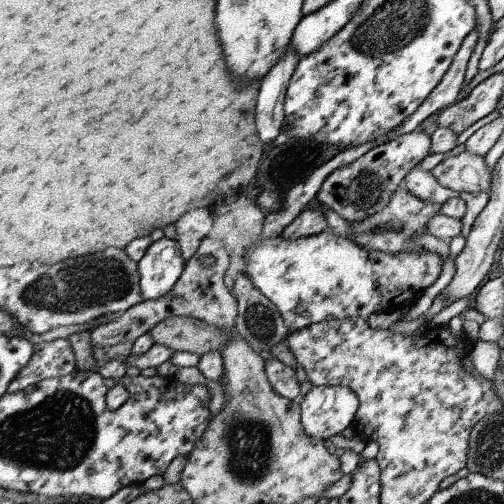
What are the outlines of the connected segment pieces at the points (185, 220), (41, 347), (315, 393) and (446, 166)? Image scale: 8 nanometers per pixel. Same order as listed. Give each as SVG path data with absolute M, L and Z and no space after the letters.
M195 208L184 213L173 225L177 250L183 261L187 261L195 253L199 242L209 233L213 224L211 210Z
M67 339L33 345L33 356L7 384L7 393L15 393L44 379L66 376L75 369L75 358Z
M313 386L299 404L301 429L305 435L324 442L351 425L357 408L357 396L349 388Z
M466 151L443 158L430 172L437 184L453 195L459 192L489 192L491 188L491 171L484 163L483 156Z

